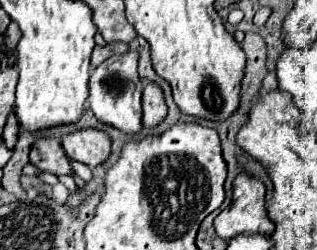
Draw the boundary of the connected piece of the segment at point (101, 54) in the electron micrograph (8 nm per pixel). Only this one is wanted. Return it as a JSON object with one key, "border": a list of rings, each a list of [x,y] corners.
{"border":[[[103,45],[103,47],[95,47],[93,49],[93,55],[91,55],[91,67],[97,67],[99,63],[103,63],[107,57],[111,57],[113,55],[113,49],[111,49],[111,45]]]}

